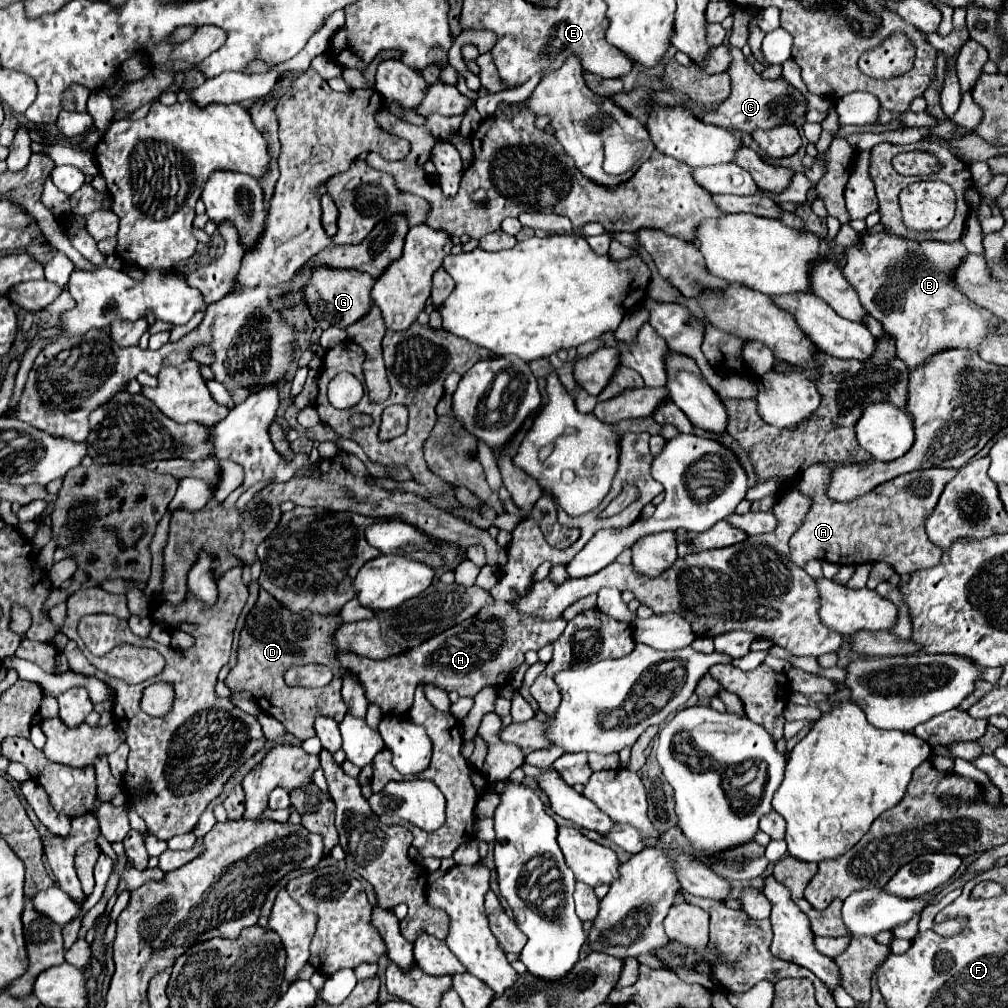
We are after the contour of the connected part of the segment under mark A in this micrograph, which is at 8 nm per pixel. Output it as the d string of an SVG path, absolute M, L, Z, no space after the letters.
M813 464L796 481L797 489L813 499L813 505L803 525L789 541L793 563L803 567L809 559L821 559L835 565L883 561L899 575L909 575L939 563L943 551L929 541L925 533L925 519L931 515L933 505L937 505L943 487L955 477L955 469L911 471L895 477L893 481L881 483L867 495L861 495L849 503L833 501L826 495L830 472L830 468L824 464Z

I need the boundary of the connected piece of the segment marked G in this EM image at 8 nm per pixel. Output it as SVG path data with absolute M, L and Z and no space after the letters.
M319 267L317 271L311 273L309 287L305 289L309 311L321 329L329 329L333 325L345 329L349 325L357 323L357 319L363 319L365 311L369 311L369 307L373 305L373 299L371 299L373 283L375 283L375 279L361 271Z

